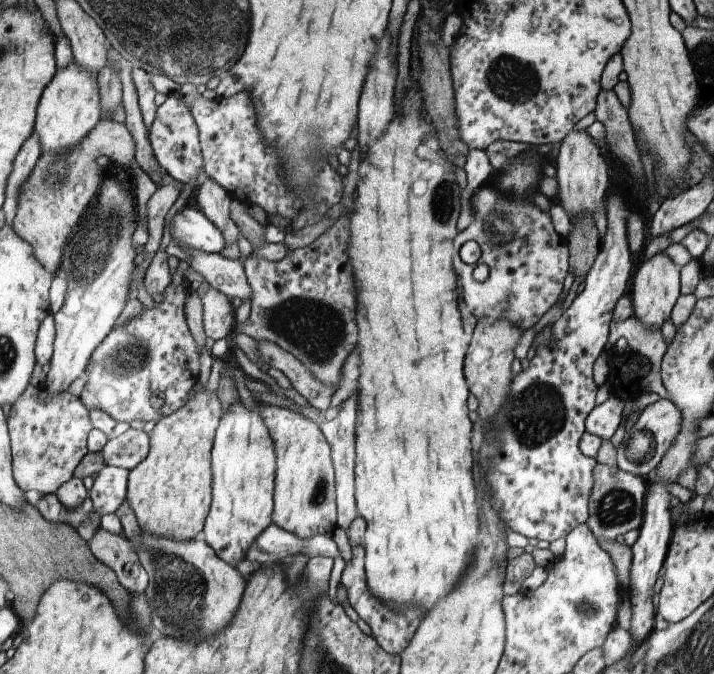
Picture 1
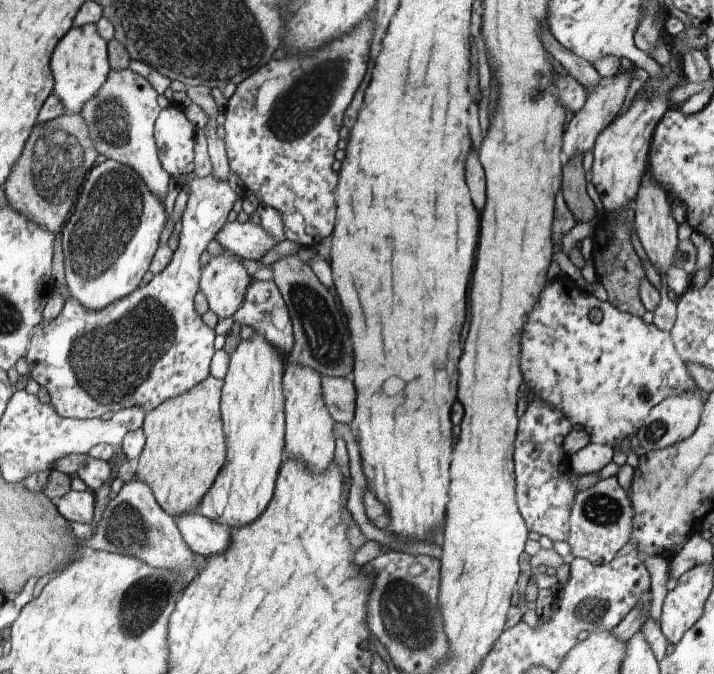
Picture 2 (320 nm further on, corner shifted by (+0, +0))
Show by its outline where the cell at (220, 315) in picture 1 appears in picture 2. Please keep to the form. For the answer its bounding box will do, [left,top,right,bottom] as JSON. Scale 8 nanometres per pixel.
[200,255,251,319]

